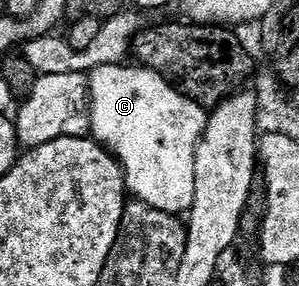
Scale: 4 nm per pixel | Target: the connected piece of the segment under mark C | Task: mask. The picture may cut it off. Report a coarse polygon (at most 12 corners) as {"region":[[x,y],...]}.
{"region":[[140,64],[88,75],[92,137],[126,191],[195,200],[206,107]]}

